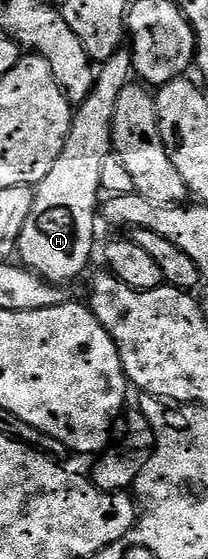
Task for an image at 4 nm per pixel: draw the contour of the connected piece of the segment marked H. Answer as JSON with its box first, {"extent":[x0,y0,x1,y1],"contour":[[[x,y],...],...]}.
{"extent":[16,46,134,285],"contour":[[[123,46],[116,54],[112,54],[112,58],[101,61],[88,98],[77,105],[73,113],[68,138],[64,142],[64,150],[60,150],[60,158],[56,158],[56,166],[52,166],[48,178],[36,185],[34,209],[32,214],[28,214],[28,222],[24,222],[24,230],[20,230],[16,256],[23,268],[29,268],[52,284],[65,285],[65,280],[76,279],[90,264],[90,255],[94,252],[94,216],[96,220],[96,213],[100,208],[100,170],[104,170],[104,158],[112,154],[110,123],[114,117],[116,102],[120,99],[120,90],[131,83],[134,75],[134,58],[129,47]]]}

